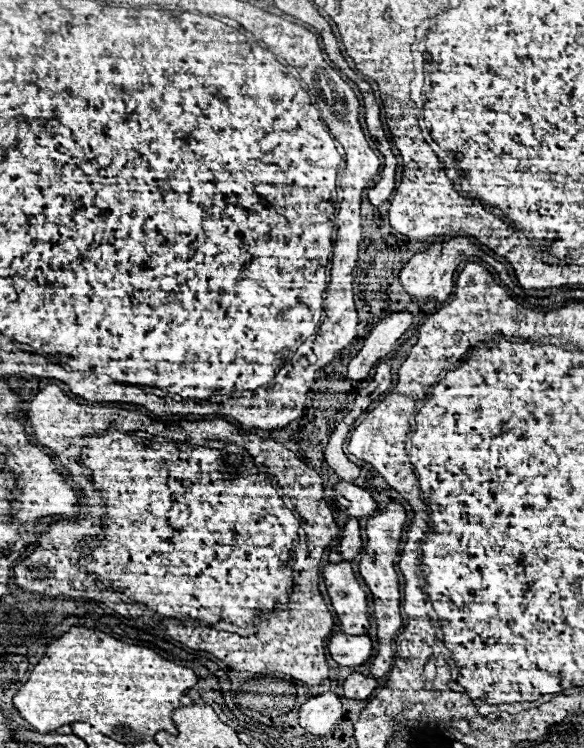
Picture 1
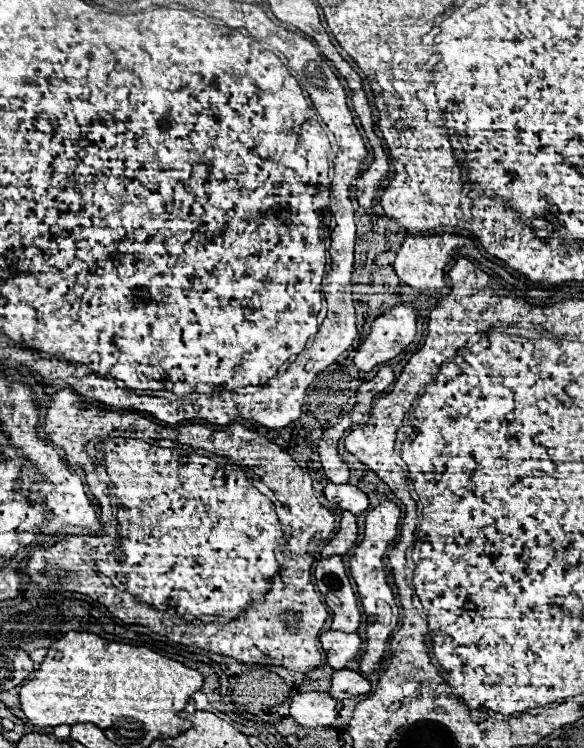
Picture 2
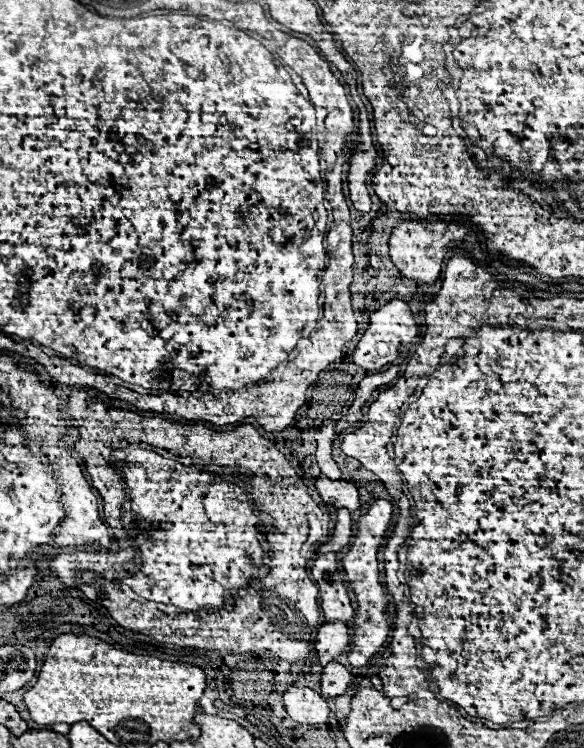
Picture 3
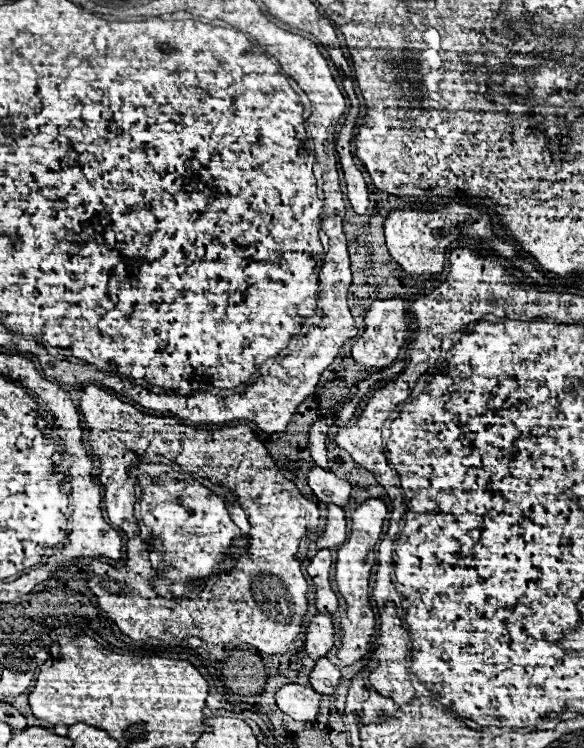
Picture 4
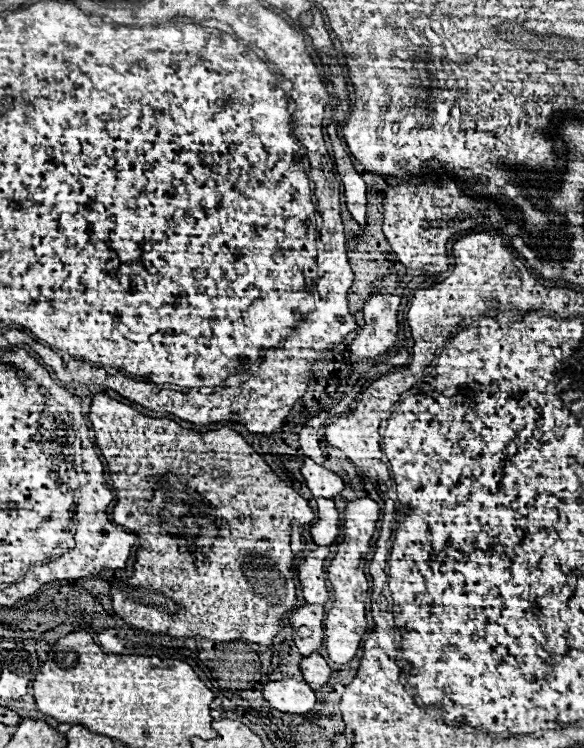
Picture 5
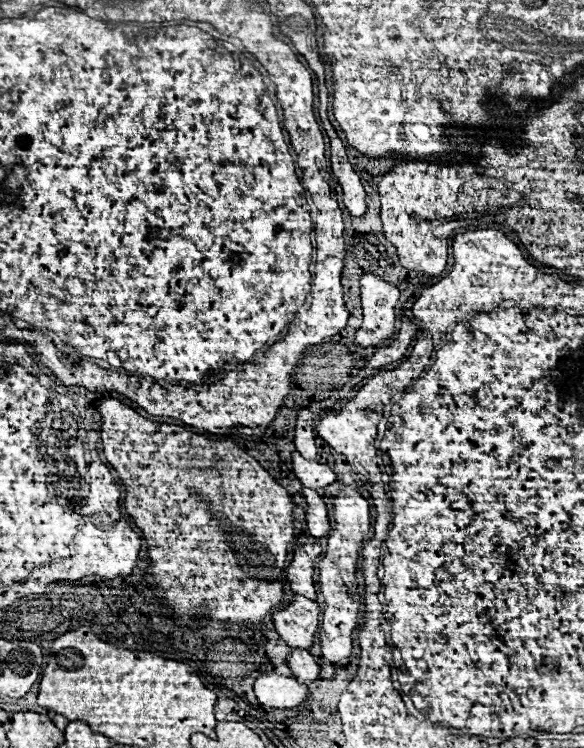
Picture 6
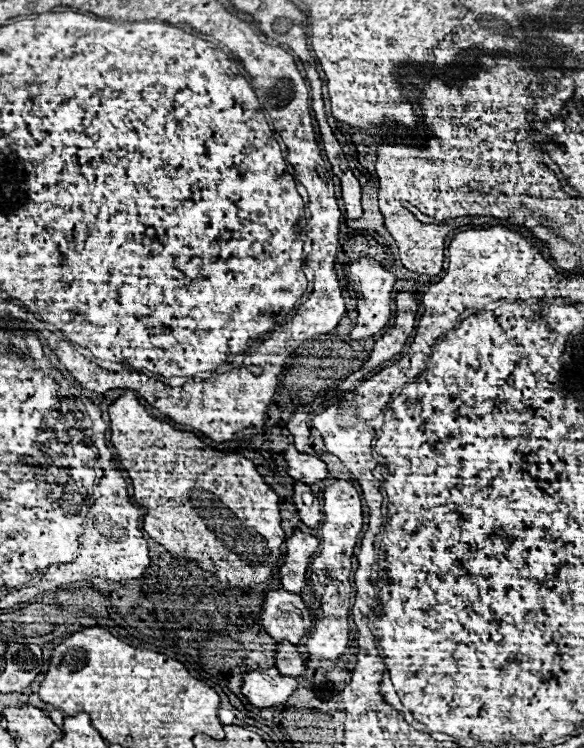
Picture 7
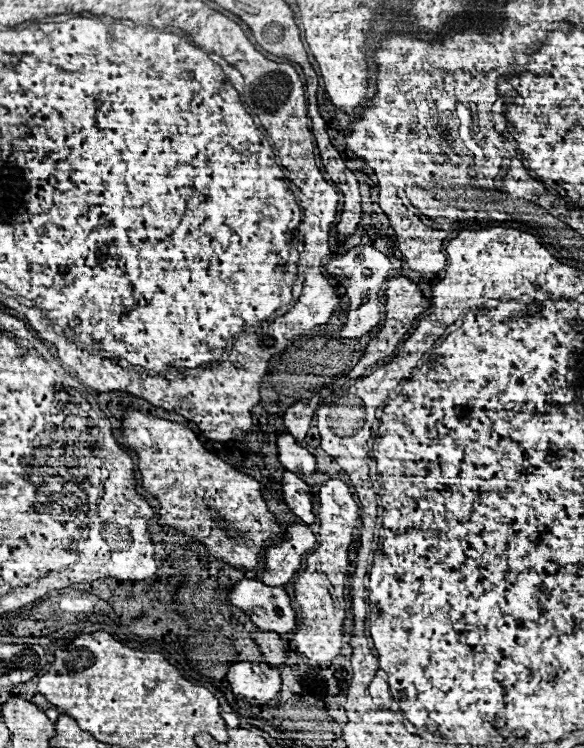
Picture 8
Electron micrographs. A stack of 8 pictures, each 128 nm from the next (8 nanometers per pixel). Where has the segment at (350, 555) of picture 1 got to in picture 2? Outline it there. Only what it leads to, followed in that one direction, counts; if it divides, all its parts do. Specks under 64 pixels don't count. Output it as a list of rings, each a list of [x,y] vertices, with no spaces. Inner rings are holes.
[[[342,512],[342,520],[340,520],[340,530],[336,532],[336,536],[330,540],[330,544],[326,544],[322,548],[322,556],[336,556],[336,554],[346,554],[354,542],[356,542],[358,534],[356,534],[356,516],[350,512]]]

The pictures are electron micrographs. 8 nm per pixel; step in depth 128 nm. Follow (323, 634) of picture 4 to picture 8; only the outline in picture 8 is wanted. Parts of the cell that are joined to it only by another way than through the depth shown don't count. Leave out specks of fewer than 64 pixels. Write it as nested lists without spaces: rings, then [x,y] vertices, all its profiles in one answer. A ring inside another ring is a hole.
[[[242,578],[230,590],[230,604],[240,608],[260,630],[288,634],[296,626],[296,614],[284,588],[274,588],[256,578]]]

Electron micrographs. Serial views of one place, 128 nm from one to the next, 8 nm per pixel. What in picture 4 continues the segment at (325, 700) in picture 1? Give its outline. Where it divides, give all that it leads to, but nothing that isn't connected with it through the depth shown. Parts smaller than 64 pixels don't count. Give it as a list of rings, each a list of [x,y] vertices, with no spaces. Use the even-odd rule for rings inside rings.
[[[284,684],[276,690],[276,706],[294,720],[314,722],[318,716],[318,704],[322,696],[312,688],[300,684]]]

